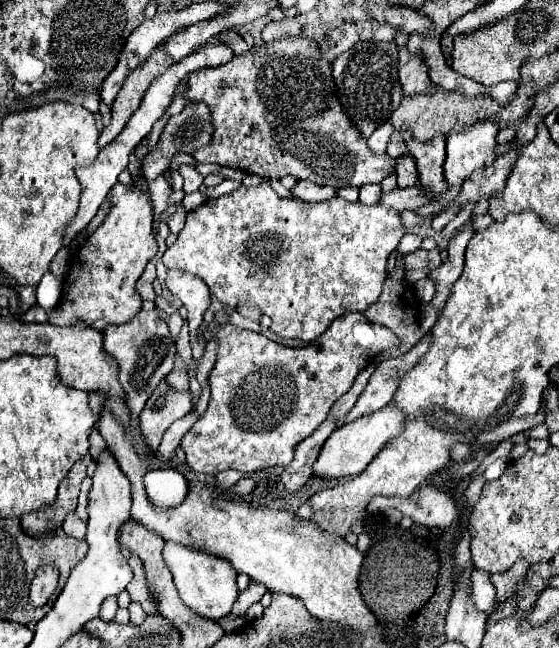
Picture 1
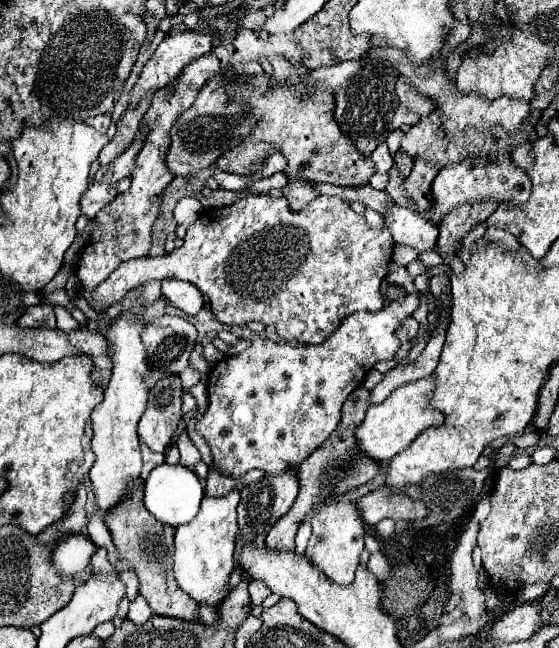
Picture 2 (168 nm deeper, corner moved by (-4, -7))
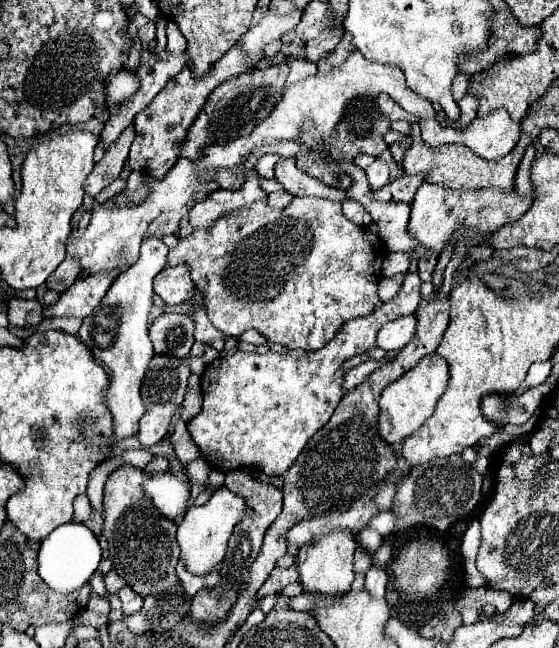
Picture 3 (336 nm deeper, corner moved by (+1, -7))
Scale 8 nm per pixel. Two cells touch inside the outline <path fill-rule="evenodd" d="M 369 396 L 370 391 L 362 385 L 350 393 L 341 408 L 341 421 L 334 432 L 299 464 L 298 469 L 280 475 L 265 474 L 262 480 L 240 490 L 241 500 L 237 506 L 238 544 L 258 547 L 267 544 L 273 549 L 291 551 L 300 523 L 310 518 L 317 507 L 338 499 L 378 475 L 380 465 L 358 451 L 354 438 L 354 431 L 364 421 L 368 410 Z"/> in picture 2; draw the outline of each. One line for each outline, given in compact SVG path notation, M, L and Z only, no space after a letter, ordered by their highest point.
M362 385L351 392L341 408L341 421L336 425L334 432L328 436L323 445L318 446L308 458L299 464L297 469L298 497L292 504L291 510L288 510L284 517L279 518L279 521L275 522L275 525L269 530L265 543L270 548L280 551L293 550L300 523L304 523L307 518L310 518L311 513L317 507L330 500L338 499L342 494L368 483L378 475L380 465L358 451L354 438L354 431L364 421L368 410L369 396L370 391Z
M297 469L280 475L265 474L262 480L252 482L240 490L241 500L237 506L237 524L239 527L238 544L253 544L258 547L266 545L269 530L291 510L299 493Z

